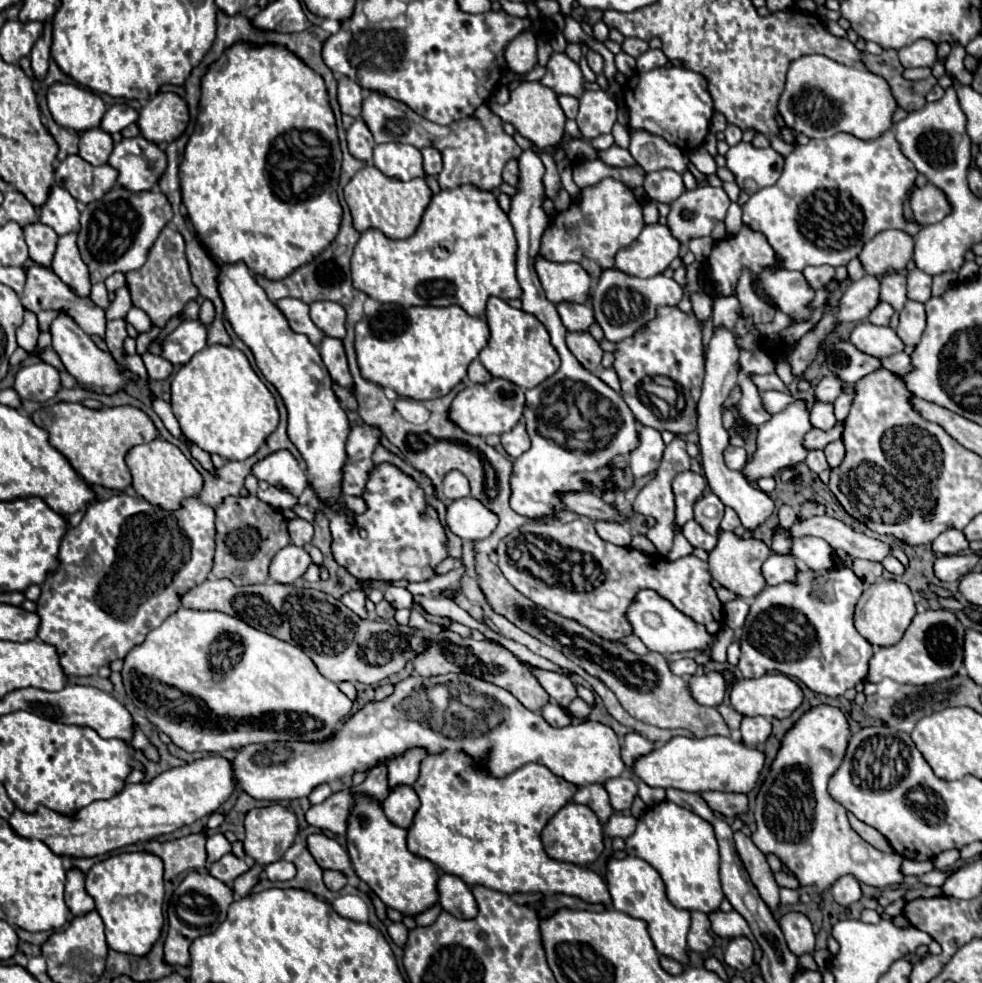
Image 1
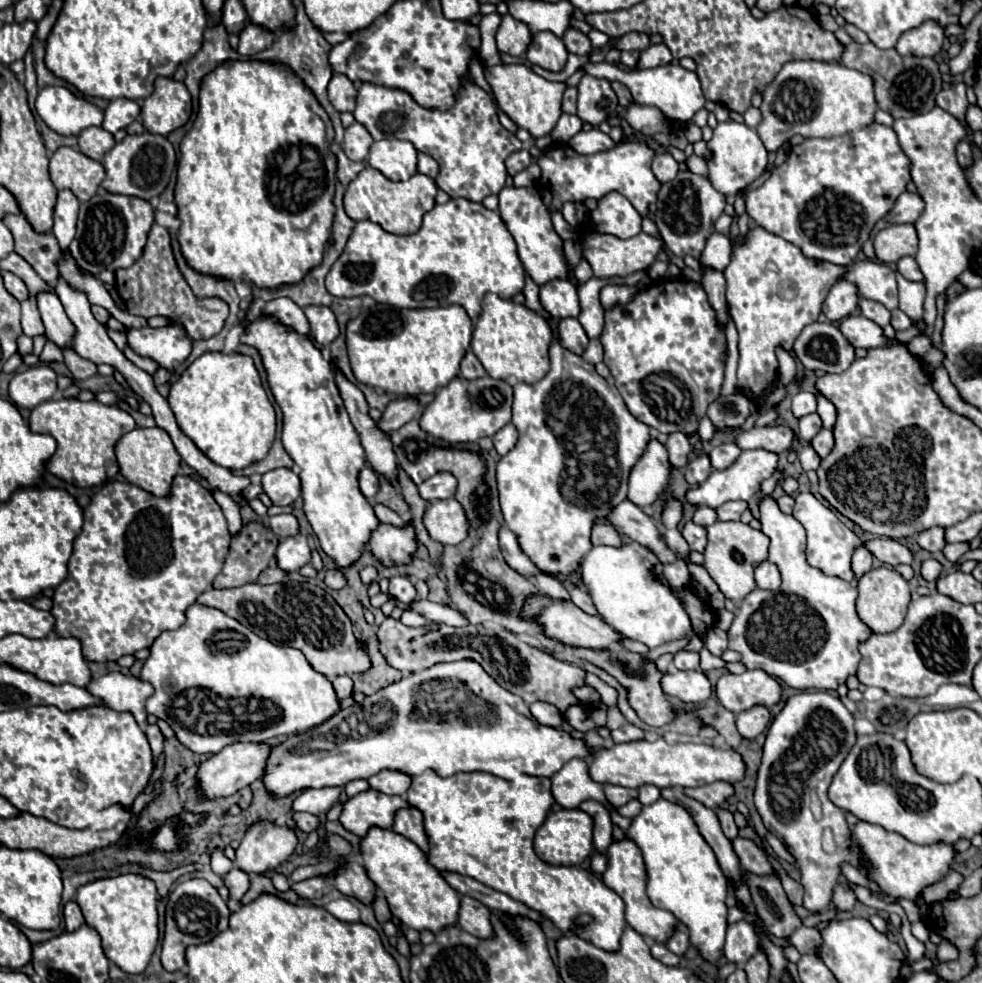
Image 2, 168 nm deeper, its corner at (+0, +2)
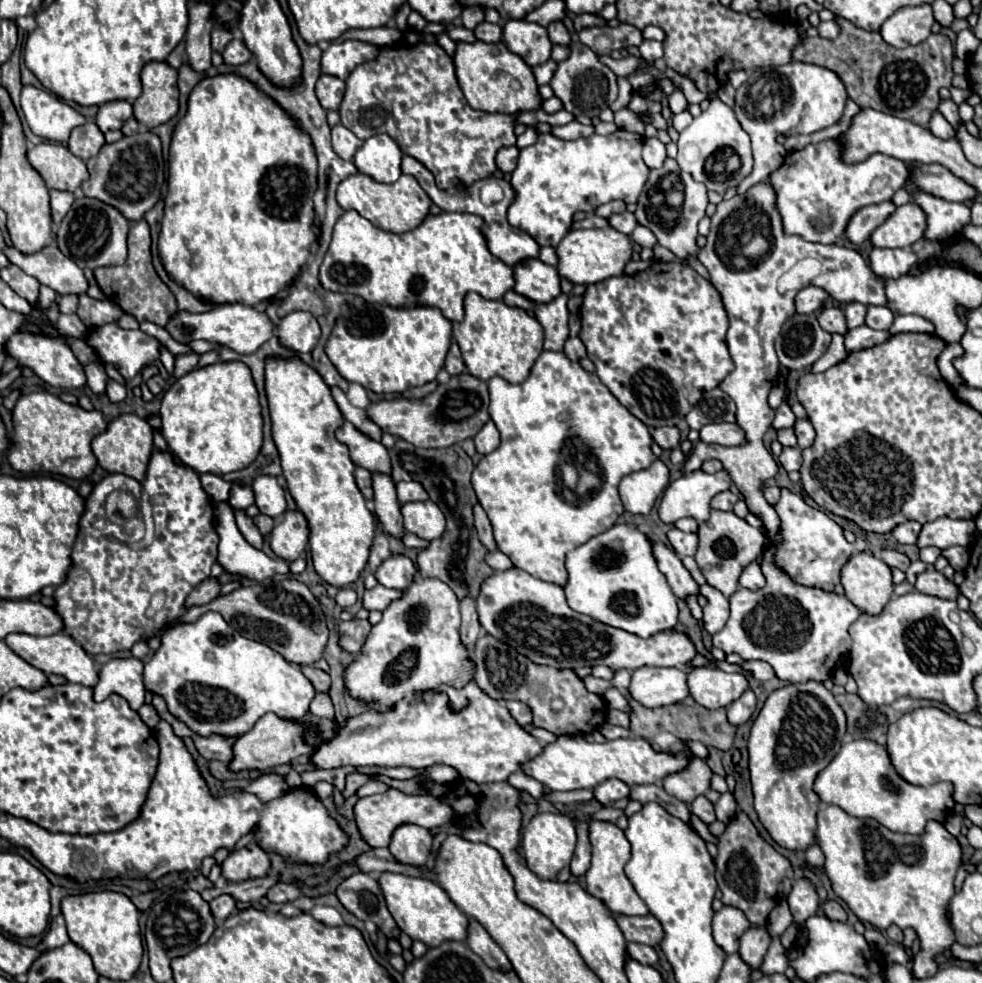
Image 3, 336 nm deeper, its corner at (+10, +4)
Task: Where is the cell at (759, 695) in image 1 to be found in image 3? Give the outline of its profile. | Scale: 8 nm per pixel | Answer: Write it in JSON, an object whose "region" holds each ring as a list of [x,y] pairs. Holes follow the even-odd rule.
{"region":[[[698,666],[688,672],[688,688],[700,706],[716,710],[732,704],[748,688],[748,680],[742,674],[728,674],[716,666]]]}

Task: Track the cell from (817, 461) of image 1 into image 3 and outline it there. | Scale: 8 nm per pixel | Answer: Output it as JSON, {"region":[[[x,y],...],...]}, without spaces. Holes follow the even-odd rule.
{"region":[[[784,448],[782,454],[778,456],[778,464],[784,468],[784,470],[800,470],[802,466],[802,452],[798,448]]]}

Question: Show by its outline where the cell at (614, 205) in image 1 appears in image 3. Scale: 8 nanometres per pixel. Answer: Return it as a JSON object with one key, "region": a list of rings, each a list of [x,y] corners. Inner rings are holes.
{"region":[[[622,212],[622,214],[614,214],[614,216],[610,216],[608,218],[608,222],[610,222],[610,226],[612,228],[616,228],[618,232],[622,232],[622,234],[632,234],[632,230],[636,228],[636,218],[634,218],[634,214],[632,212]]]}

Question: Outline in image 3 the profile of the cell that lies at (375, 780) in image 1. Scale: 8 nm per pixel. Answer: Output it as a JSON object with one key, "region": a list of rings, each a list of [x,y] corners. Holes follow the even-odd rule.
{"region":[[[388,790],[384,794],[376,794],[376,796],[366,796],[360,798],[356,808],[354,808],[354,818],[356,824],[364,836],[364,840],[378,848],[378,846],[388,846],[390,838],[394,834],[394,830],[402,824],[416,824],[422,826],[426,830],[434,830],[434,828],[448,828],[454,820],[454,810],[450,804],[442,802],[440,798],[434,796],[426,796],[426,794],[414,794],[414,796],[406,796],[404,792],[398,790]]]}

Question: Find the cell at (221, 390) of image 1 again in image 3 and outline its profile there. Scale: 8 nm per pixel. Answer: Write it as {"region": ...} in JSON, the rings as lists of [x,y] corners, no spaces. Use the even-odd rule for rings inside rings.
{"region":[[[218,362],[212,366],[196,368],[186,376],[178,378],[170,390],[162,396],[160,408],[162,420],[162,436],[168,442],[168,448],[178,456],[178,460],[198,474],[210,472],[216,476],[242,470],[250,466],[260,448],[262,448],[262,414],[258,390],[254,386],[250,368],[244,362]]]}

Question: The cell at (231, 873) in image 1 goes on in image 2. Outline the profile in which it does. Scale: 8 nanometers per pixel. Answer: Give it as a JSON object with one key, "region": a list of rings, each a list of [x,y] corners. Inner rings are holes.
{"region":[[[232,868],[226,876],[222,876],[222,880],[224,880],[224,884],[228,886],[230,896],[236,898],[236,900],[240,900],[240,898],[246,894],[248,886],[250,886],[248,874],[246,874],[244,870],[240,870],[240,868]]]}

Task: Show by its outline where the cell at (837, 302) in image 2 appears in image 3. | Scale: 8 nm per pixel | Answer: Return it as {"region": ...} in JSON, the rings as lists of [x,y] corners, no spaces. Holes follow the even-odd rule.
{"region":[[[806,286],[796,294],[796,312],[798,314],[814,314],[820,310],[826,302],[828,294],[822,288],[816,286]]]}

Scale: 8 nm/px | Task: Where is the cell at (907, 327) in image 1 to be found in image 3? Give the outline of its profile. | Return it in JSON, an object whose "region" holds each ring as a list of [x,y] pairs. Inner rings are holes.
{"region":[[[868,306],[866,326],[874,330],[888,330],[894,322],[894,314],[886,306]]]}

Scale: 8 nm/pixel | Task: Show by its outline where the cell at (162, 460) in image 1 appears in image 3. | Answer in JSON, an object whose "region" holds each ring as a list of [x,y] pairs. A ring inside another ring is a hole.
{"region":[[[120,414],[112,422],[108,422],[106,432],[98,434],[92,440],[92,452],[98,460],[98,464],[106,472],[120,472],[120,474],[132,476],[140,482],[146,478],[146,466],[148,466],[152,448],[154,448],[154,444],[152,444],[152,426],[146,420],[138,418],[136,414]]]}

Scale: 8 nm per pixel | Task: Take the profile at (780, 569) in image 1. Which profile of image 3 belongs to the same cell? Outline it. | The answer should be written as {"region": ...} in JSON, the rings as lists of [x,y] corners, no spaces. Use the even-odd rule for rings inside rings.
{"region":[[[750,562],[750,564],[742,570],[738,584],[740,584],[742,588],[748,588],[748,590],[758,590],[758,588],[762,588],[762,586],[766,584],[766,580],[764,580],[764,576],[762,576],[760,566],[758,566],[756,562]]]}

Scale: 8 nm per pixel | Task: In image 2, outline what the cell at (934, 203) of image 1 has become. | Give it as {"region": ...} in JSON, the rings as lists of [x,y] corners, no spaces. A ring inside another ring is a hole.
{"region":[[[904,192],[898,196],[888,218],[894,224],[914,224],[916,218],[922,214],[922,210],[924,210],[924,200],[920,198],[920,194],[918,192]]]}

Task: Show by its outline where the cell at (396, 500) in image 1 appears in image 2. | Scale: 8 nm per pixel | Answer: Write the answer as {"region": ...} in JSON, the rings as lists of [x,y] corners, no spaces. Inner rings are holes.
{"region":[[[408,522],[406,526],[398,528],[392,524],[380,524],[372,538],[368,540],[366,550],[384,566],[408,566],[414,560],[414,554],[418,550],[416,530],[414,524]]]}

